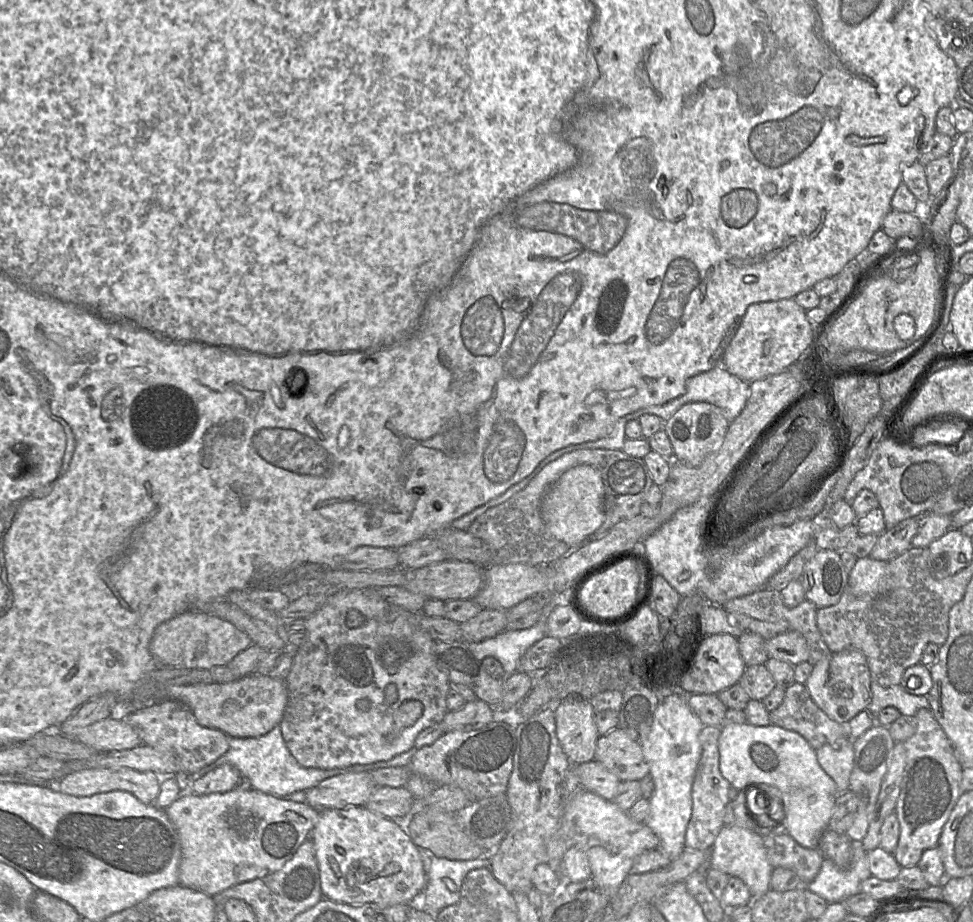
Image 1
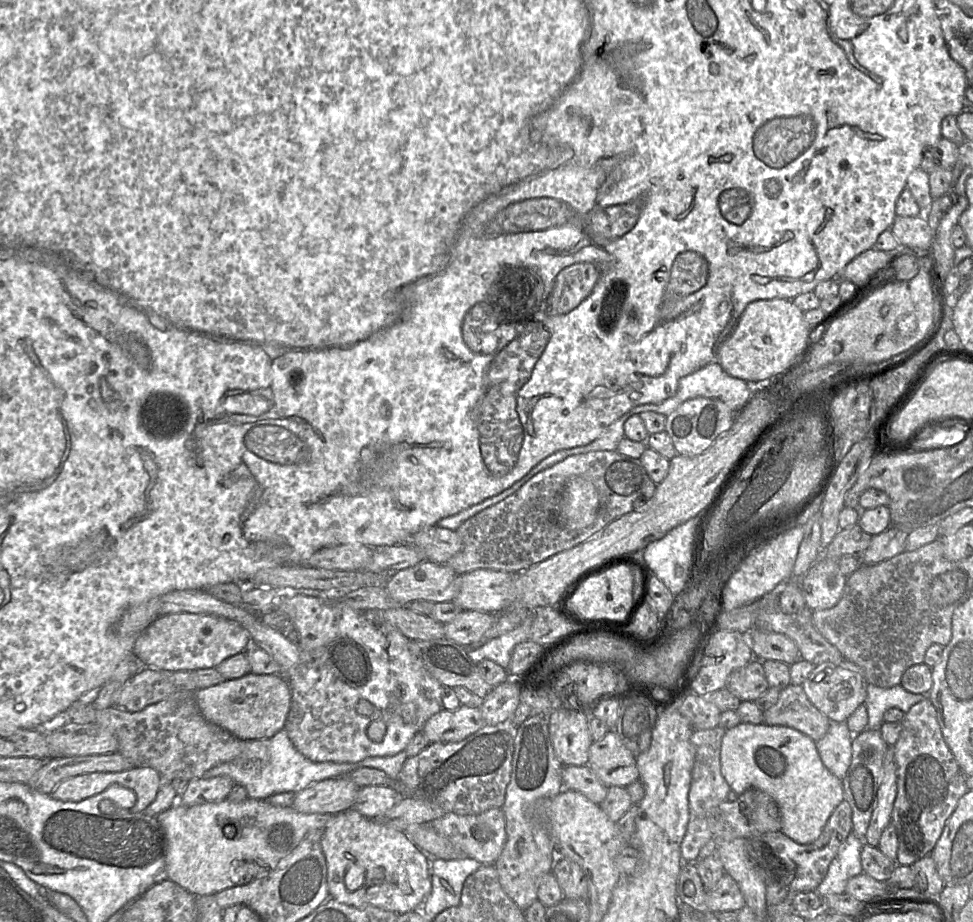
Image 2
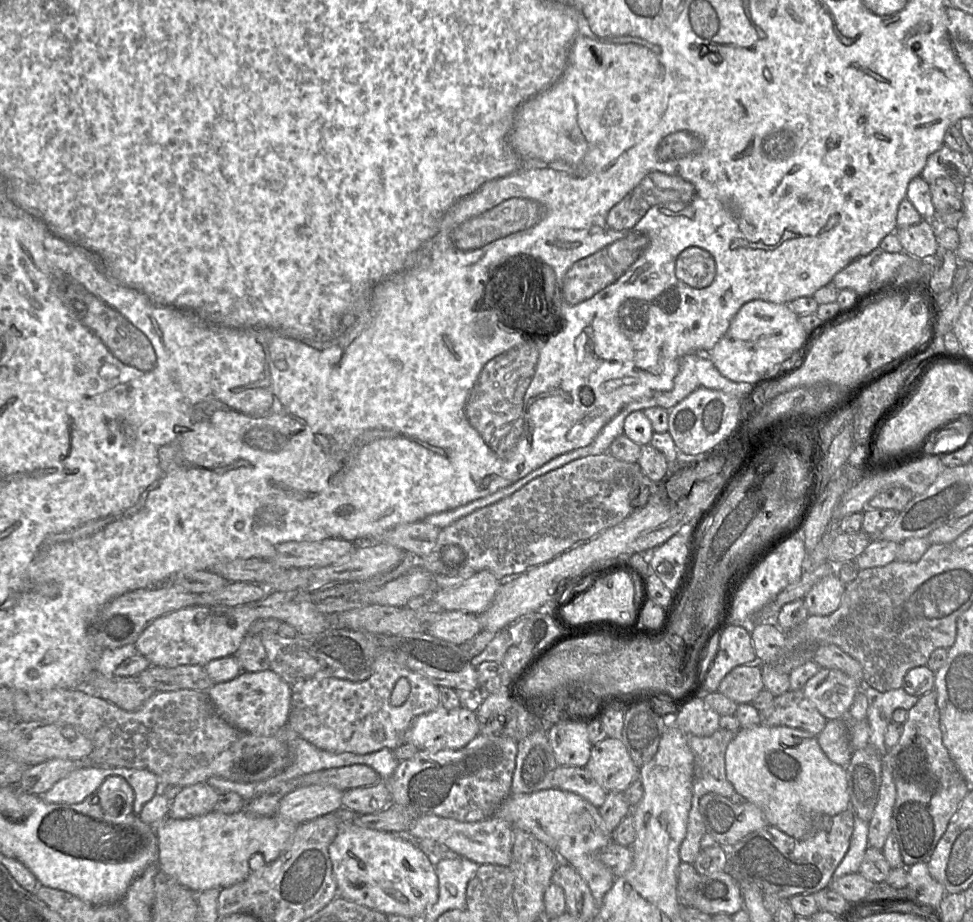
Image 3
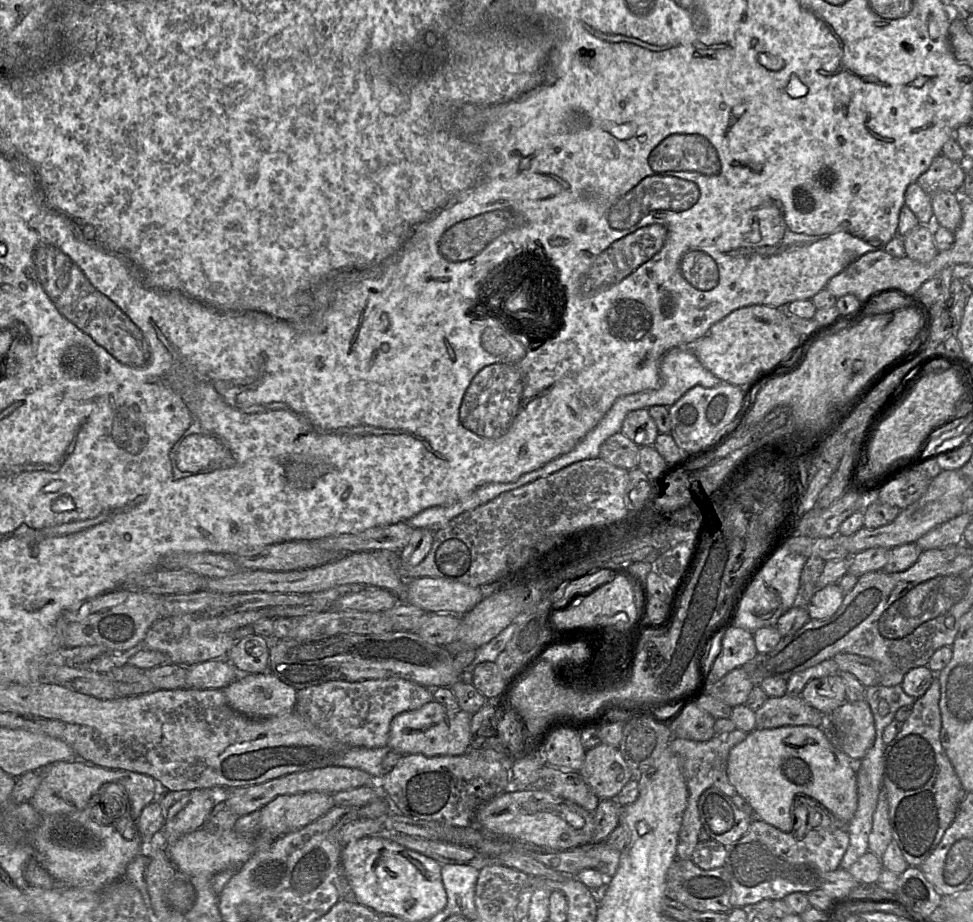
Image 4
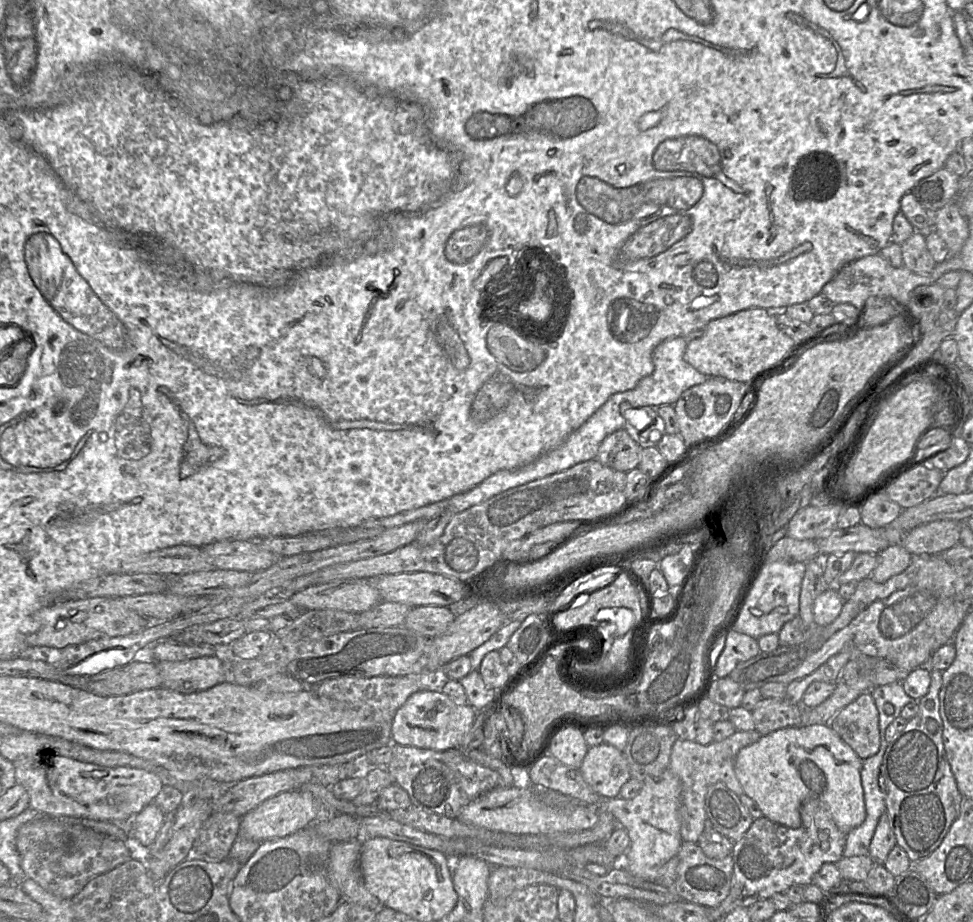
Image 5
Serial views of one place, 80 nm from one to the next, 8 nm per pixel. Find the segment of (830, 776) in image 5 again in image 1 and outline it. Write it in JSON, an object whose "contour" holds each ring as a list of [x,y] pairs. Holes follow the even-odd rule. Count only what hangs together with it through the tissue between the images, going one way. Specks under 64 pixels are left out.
{"contour":[[[731,723],[721,728],[718,750],[720,772],[732,787],[740,791],[748,785],[762,783],[780,790],[783,802],[778,809],[782,820],[785,814],[786,833],[804,848],[818,848],[839,791],[818,763],[816,750],[804,737],[773,724]]]}

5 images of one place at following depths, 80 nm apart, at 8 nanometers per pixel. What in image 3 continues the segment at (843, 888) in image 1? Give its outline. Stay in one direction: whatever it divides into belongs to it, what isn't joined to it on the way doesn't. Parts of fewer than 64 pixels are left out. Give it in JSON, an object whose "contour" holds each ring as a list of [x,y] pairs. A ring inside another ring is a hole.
{"contour":[[[855,815],[854,830],[851,836],[850,845],[844,858],[833,873],[832,880],[852,873],[859,873],[861,862],[864,858],[868,843],[869,822],[866,822]]]}

